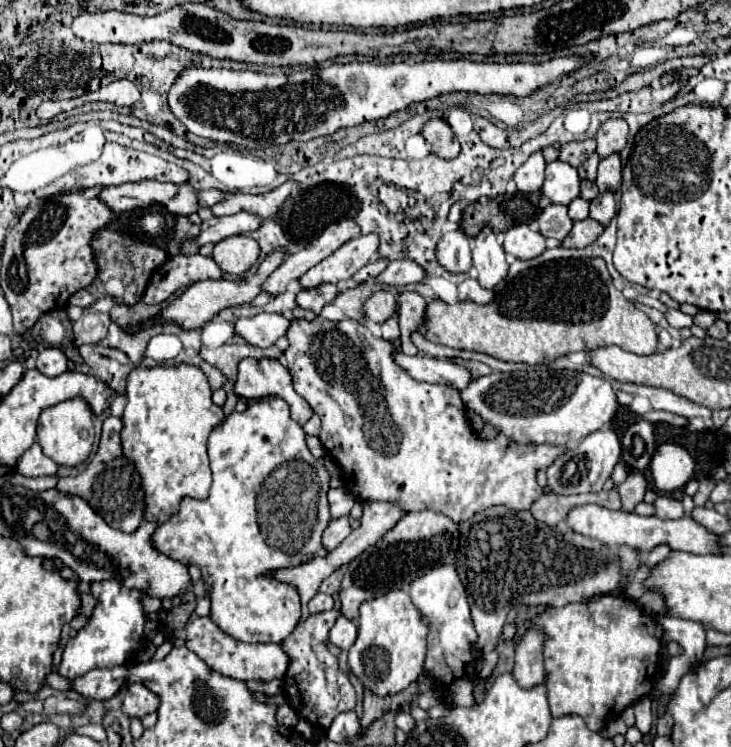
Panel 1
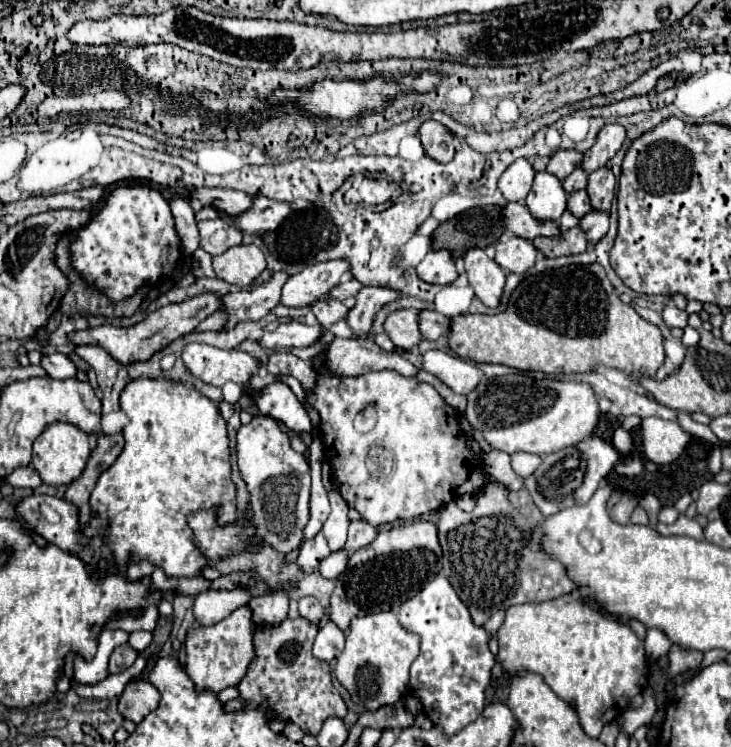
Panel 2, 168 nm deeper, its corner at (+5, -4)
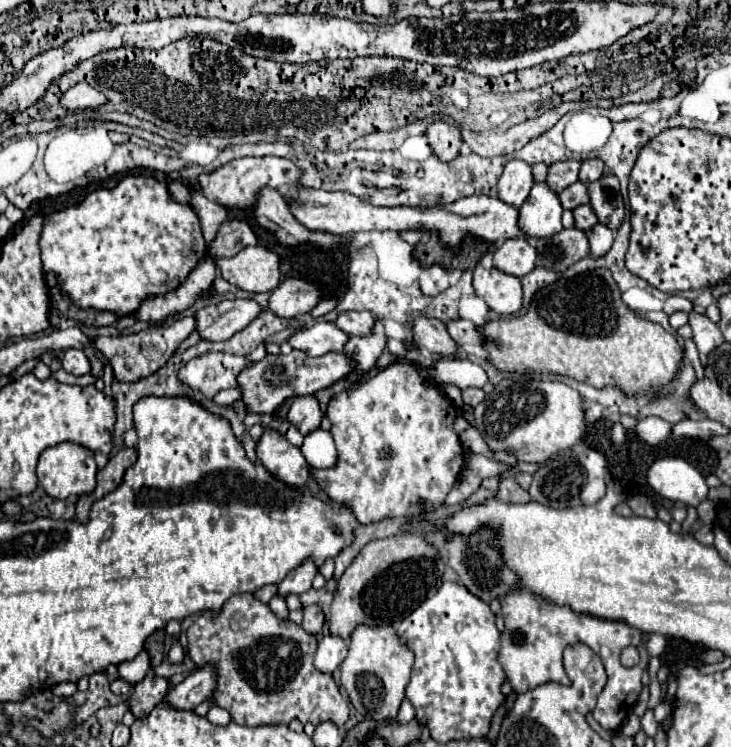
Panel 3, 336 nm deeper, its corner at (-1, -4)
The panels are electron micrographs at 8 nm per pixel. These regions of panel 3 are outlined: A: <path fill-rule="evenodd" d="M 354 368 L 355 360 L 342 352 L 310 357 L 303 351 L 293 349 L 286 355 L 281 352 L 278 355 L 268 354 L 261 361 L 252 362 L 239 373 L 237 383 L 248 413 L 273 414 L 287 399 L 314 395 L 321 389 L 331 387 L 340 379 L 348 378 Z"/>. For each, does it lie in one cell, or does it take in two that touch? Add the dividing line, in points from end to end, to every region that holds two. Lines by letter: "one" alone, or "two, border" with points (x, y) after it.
A: one

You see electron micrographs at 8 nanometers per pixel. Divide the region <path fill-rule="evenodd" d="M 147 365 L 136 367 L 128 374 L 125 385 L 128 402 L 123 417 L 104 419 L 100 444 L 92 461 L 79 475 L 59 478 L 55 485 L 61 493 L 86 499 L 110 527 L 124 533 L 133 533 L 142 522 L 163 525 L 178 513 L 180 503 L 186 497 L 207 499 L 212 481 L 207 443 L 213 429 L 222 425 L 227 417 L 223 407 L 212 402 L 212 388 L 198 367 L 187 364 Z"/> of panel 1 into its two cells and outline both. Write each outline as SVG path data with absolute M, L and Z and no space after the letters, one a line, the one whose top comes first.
M187 364L147 365L136 367L126 378L125 394L128 402L121 418L123 429L120 430L120 436L124 458L134 464L144 491L143 522L160 526L178 513L182 499L207 499L212 481L207 443L210 433L222 425L227 415L223 413L223 407L212 402L212 388L198 367Z
M110 416L103 422L100 444L92 461L79 475L59 478L55 488L61 493L79 495L86 499L94 511L97 511L113 529L133 533L143 522L144 491L134 464L125 459L122 452L120 436L120 430L123 429L122 419Z

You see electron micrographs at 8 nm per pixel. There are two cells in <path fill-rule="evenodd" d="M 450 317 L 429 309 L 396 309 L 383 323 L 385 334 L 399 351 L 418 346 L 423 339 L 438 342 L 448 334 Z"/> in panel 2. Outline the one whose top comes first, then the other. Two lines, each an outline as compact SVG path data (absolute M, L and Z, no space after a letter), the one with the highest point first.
M396 309L388 313L383 329L399 351L410 350L422 340L418 327L418 310L415 309Z
M418 310L418 327L421 338L438 342L439 337L445 340L448 334L450 317L441 315L434 310Z

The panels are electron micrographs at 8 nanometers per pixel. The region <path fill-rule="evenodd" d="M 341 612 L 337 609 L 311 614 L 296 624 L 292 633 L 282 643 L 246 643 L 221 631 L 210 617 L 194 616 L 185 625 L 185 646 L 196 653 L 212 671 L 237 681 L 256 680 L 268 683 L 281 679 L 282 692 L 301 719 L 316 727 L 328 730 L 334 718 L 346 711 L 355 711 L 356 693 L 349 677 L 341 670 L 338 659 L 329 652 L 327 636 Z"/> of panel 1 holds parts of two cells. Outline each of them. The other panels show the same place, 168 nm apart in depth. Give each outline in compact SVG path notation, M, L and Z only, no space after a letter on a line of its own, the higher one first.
M337 609L311 614L308 619L296 624L292 633L279 643L290 661L283 676L282 692L287 702L293 706L301 719L306 719L316 727L328 730L334 718L346 711L355 711L356 693L349 677L341 670L338 659L329 652L327 636L330 628L341 612Z
M194 616L185 625L187 637L185 646L196 653L212 671L231 677L237 681L256 680L268 683L273 679L281 679L286 674L287 664L290 659L282 646L277 643L246 643L234 636L227 635L221 631L216 623L212 622L210 617Z

